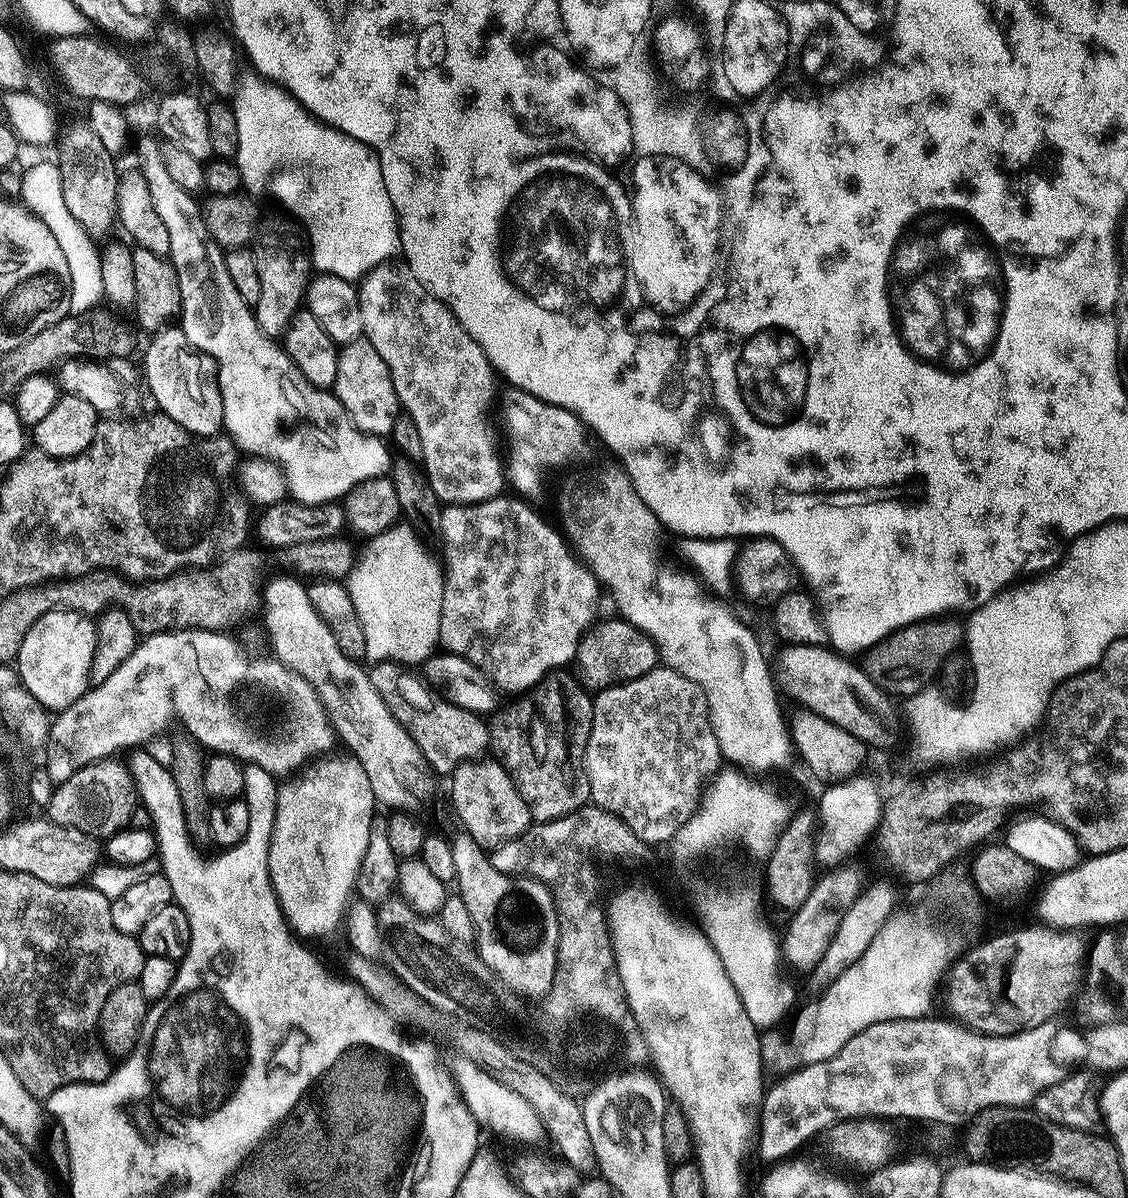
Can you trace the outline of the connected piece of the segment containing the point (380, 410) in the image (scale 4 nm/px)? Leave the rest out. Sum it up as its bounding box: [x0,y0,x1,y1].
[334,338,402,437]

